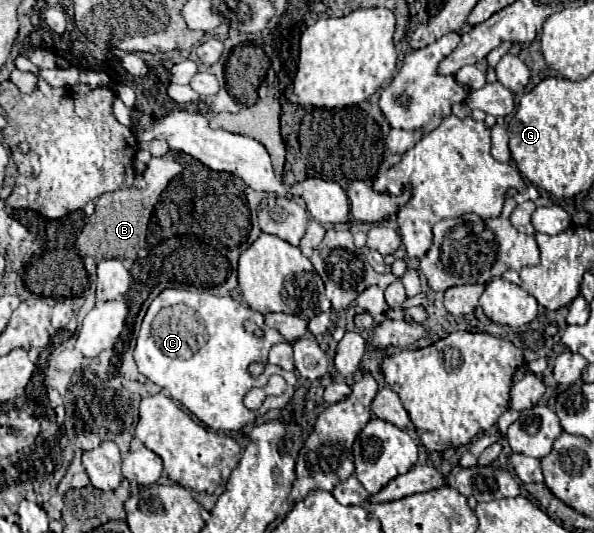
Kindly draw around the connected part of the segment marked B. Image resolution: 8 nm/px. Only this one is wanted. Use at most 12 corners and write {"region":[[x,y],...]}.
{"region":[[150,159],[146,189],[104,193],[76,249],[136,259],[150,215],[182,165]]}

